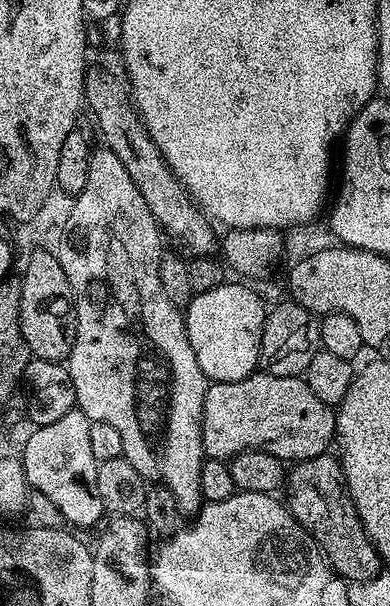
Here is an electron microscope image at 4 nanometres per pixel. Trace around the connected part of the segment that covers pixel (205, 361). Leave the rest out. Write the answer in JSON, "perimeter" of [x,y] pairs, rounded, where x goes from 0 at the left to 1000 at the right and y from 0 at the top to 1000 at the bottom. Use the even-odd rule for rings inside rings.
{"perimeter":[[[572,465],[544,479],[490,488],[485,502],[472,508],[477,550],[482,564],[492,564],[492,584],[503,584],[503,597],[513,597],[513,611],[523,611],[531,629],[551,634],[615,630],[656,612],[672,584],[672,546],[685,513],[685,503],[672,503],[669,492],[621,469]]]}

